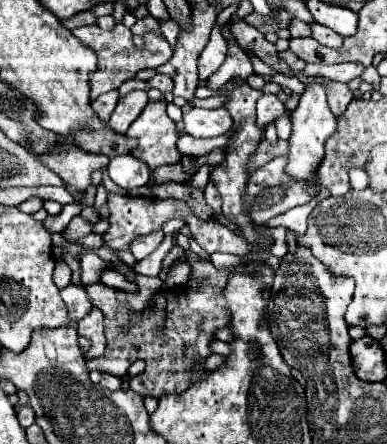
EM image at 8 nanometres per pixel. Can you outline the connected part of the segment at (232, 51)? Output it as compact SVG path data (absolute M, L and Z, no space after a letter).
M221 29L221 35L227 41L227 57L225 57L225 63L219 67L219 71L209 77L209 83L207 83L209 89L219 89L223 83L227 83L233 77L247 79L249 75L253 75L253 67L251 67L249 55L237 45L237 41L233 39L231 31L223 31Z

